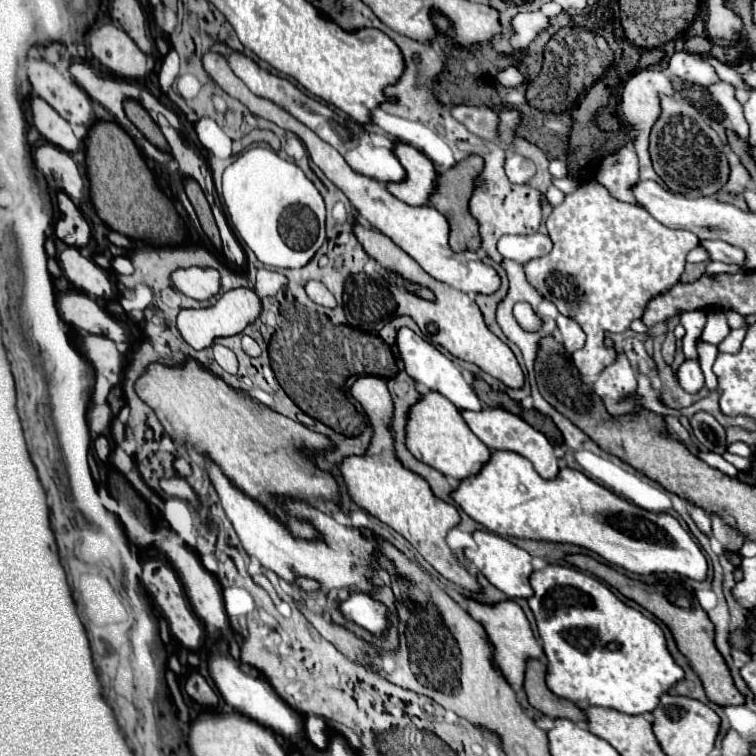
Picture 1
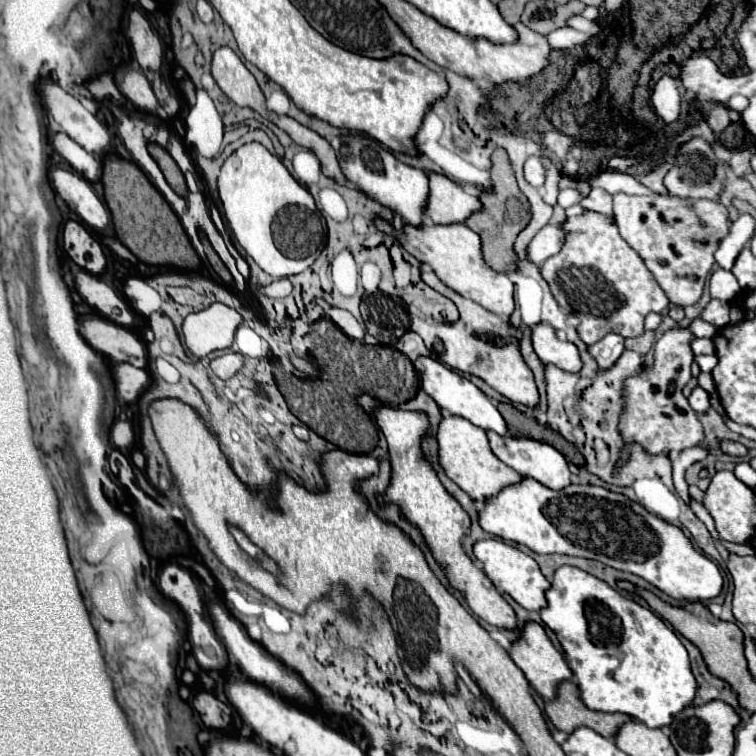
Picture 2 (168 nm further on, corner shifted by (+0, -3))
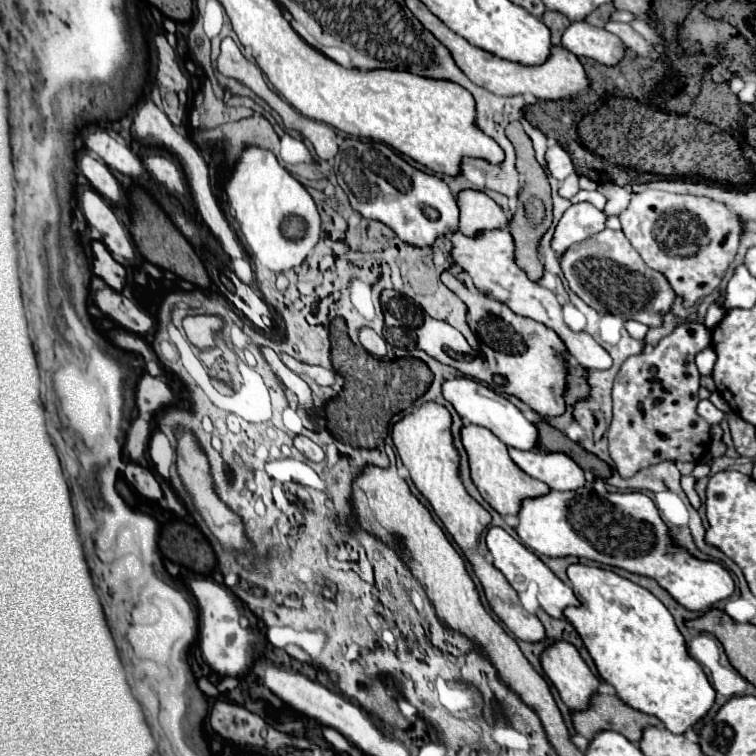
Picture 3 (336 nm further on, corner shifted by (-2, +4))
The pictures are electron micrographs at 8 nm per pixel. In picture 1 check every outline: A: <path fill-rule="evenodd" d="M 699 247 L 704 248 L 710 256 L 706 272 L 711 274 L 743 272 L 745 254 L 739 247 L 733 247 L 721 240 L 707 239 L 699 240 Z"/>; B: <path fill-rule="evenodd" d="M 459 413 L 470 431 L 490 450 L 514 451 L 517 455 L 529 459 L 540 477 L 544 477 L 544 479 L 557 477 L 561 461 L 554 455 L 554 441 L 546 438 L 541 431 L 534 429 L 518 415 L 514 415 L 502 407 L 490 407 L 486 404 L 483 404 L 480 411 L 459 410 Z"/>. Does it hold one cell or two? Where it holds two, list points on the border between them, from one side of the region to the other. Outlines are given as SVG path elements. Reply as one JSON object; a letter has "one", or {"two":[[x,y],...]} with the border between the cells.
{"A":{"two":[[710,260],[736,262],[742,266]]},"B":"one"}

